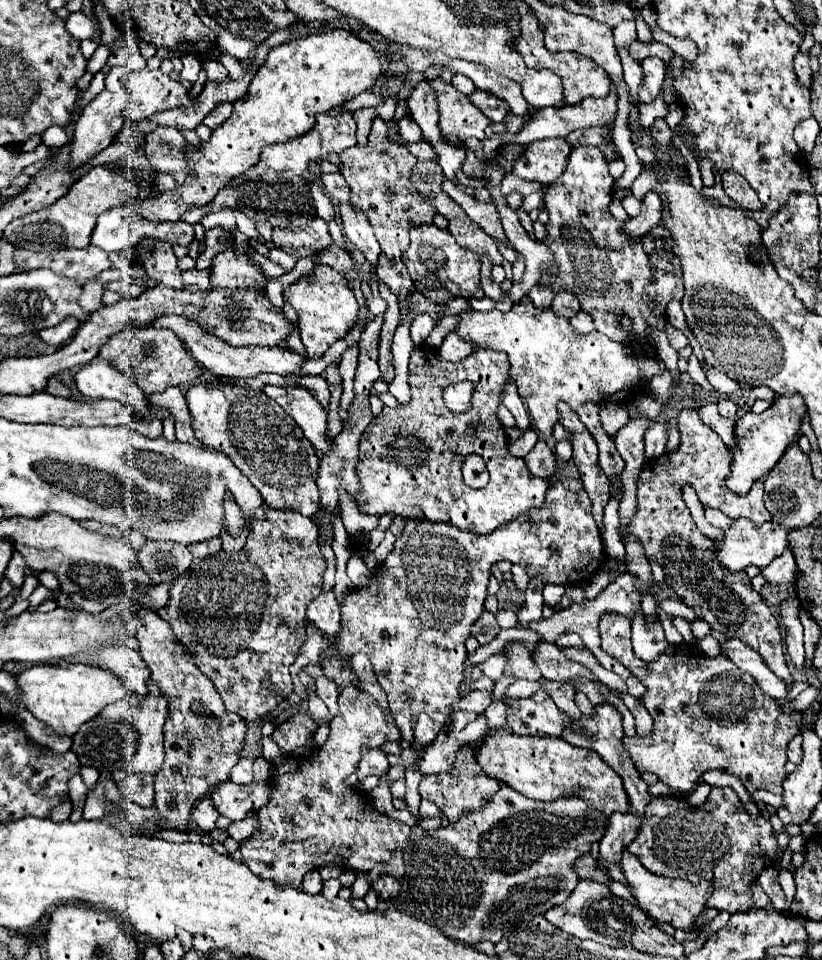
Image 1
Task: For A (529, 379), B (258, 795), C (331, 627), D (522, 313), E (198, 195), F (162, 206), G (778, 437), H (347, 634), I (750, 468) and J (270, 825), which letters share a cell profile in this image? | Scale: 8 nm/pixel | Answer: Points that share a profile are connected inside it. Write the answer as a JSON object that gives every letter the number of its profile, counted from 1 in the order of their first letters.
{"A":1,"B":2,"C":3,"D":1,"E":4,"F":4,"G":5,"H":6,"I":5,"J":7}

